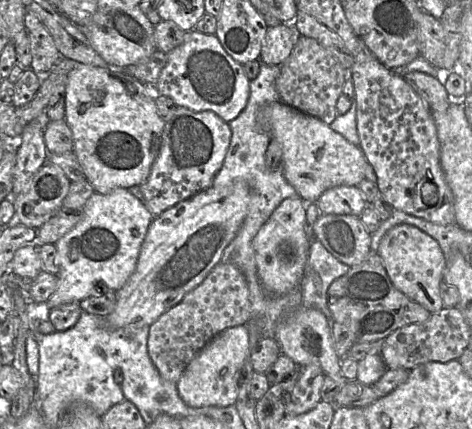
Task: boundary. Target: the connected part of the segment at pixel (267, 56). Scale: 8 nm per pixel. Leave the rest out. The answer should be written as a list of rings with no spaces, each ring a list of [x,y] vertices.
[[[291,23],[268,27],[260,61],[268,65],[282,65],[289,57],[298,40],[297,28]]]

